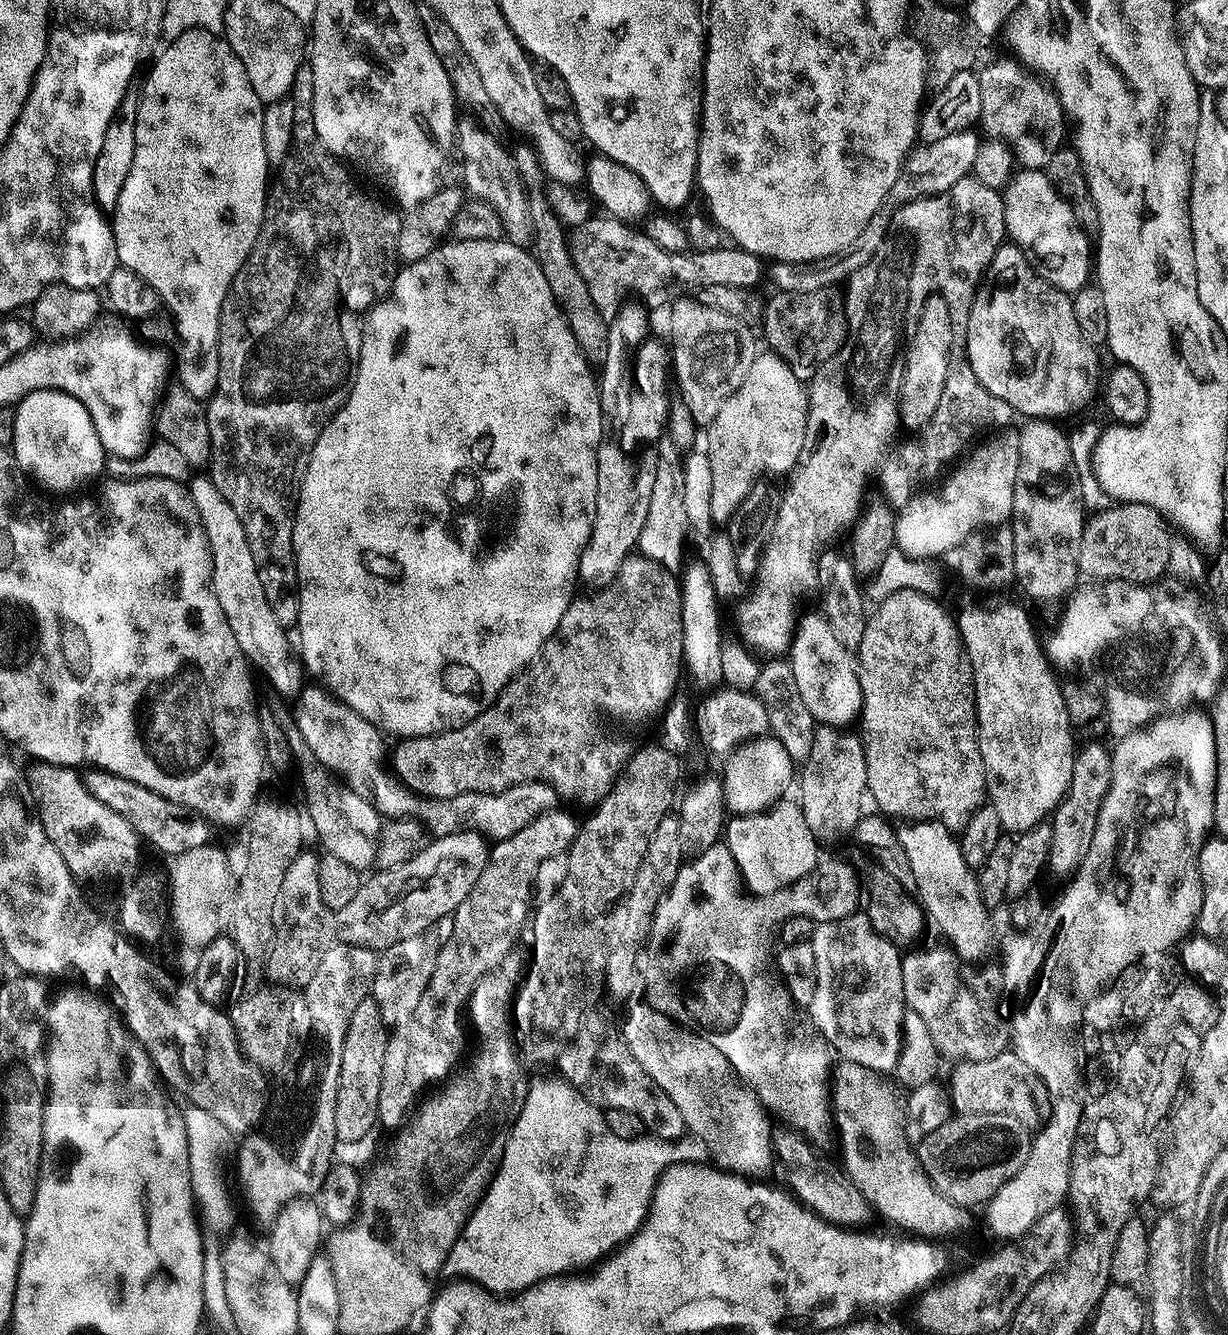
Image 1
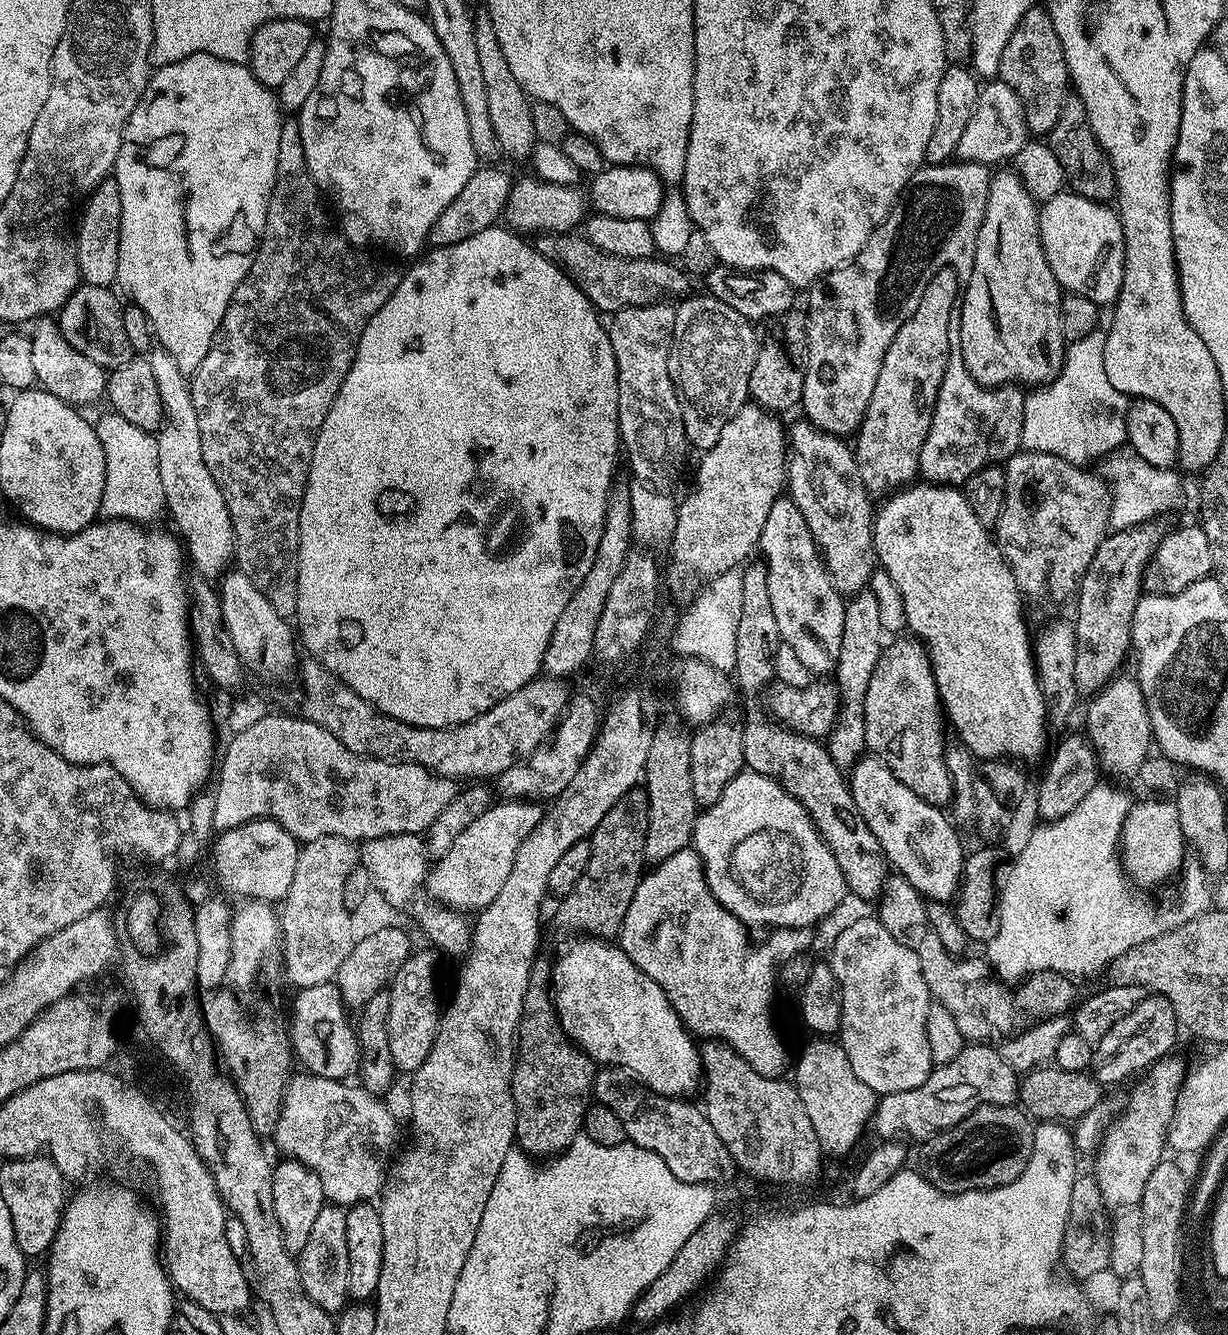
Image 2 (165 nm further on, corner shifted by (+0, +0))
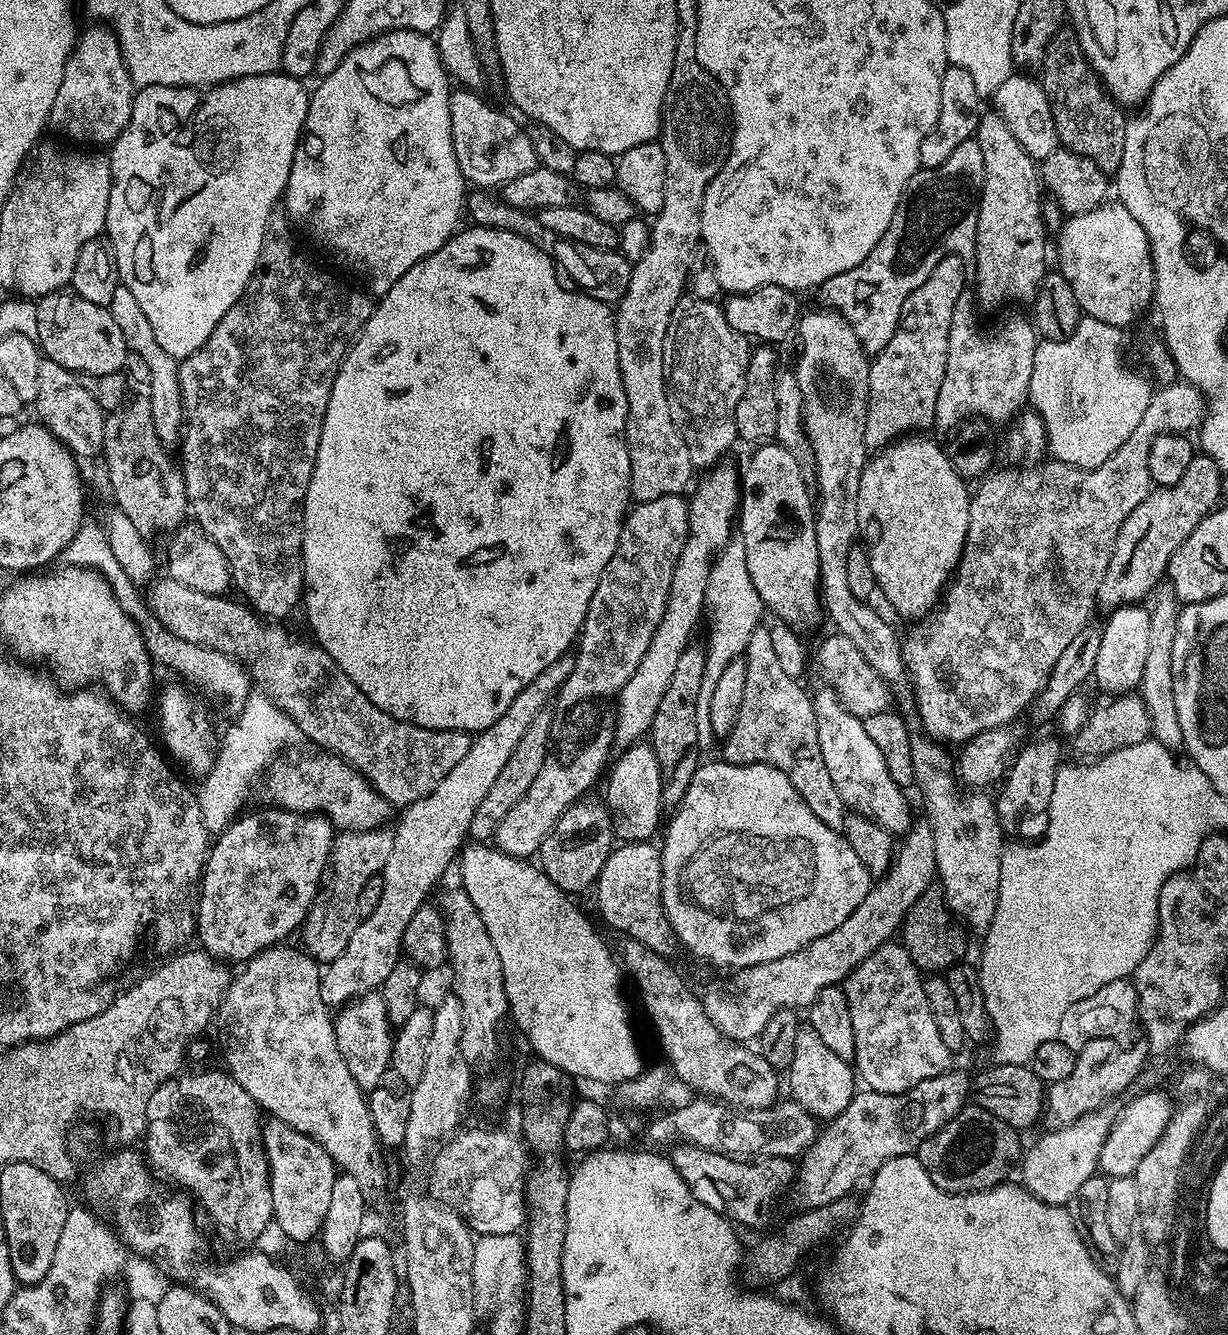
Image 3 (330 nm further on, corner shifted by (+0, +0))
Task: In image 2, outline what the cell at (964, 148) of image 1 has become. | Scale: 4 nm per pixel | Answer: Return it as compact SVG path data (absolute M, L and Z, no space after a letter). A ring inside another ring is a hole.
M996 78L981 87L974 114L970 114L970 123L967 124L962 139L958 142L955 159L965 164L978 162L1000 166L1003 165L1000 164L1003 160L1011 161L1015 158L1018 150L1022 150L1022 146L1029 143L1029 140L1030 133L1026 126L1024 107L1018 94Z

